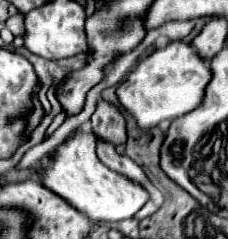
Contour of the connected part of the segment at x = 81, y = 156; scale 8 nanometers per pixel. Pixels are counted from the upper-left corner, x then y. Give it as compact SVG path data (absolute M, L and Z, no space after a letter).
M74 131L70 139L60 143L48 155L48 159L50 167L38 169L42 185L52 189L52 193L58 197L64 197L64 201L68 201L76 211L84 213L94 223L130 219L148 201L144 187L114 173L96 157L96 135L92 131Z

